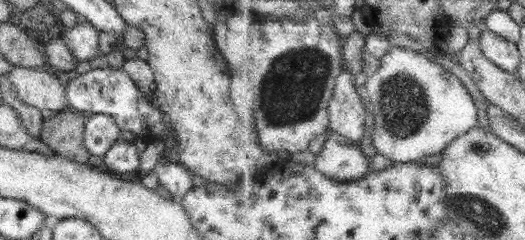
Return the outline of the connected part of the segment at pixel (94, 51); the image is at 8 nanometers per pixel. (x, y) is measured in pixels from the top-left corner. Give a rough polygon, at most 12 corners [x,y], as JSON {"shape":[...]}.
{"shape":[[86,21],[58,33],[78,62],[99,53],[99,31]]}

